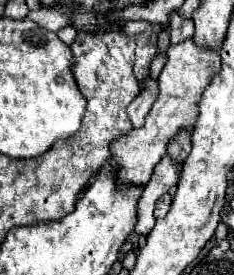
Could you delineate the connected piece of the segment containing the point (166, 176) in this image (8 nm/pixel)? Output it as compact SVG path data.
M166 155L154 169L154 175L150 179L150 183L144 187L144 193L140 197L138 203L138 223L136 229L138 235L148 235L150 229L154 227L154 205L156 199L166 193L172 185L178 183L180 177L180 165L174 165L174 161Z

